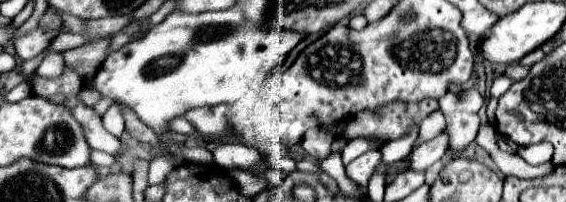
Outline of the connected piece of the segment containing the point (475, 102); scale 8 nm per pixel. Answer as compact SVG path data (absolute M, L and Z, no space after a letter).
M475 87L465 89L461 101L453 91L449 91L449 95L443 95L439 99L439 107L447 119L449 151L453 153L463 151L477 137L481 105L483 105L483 95Z

